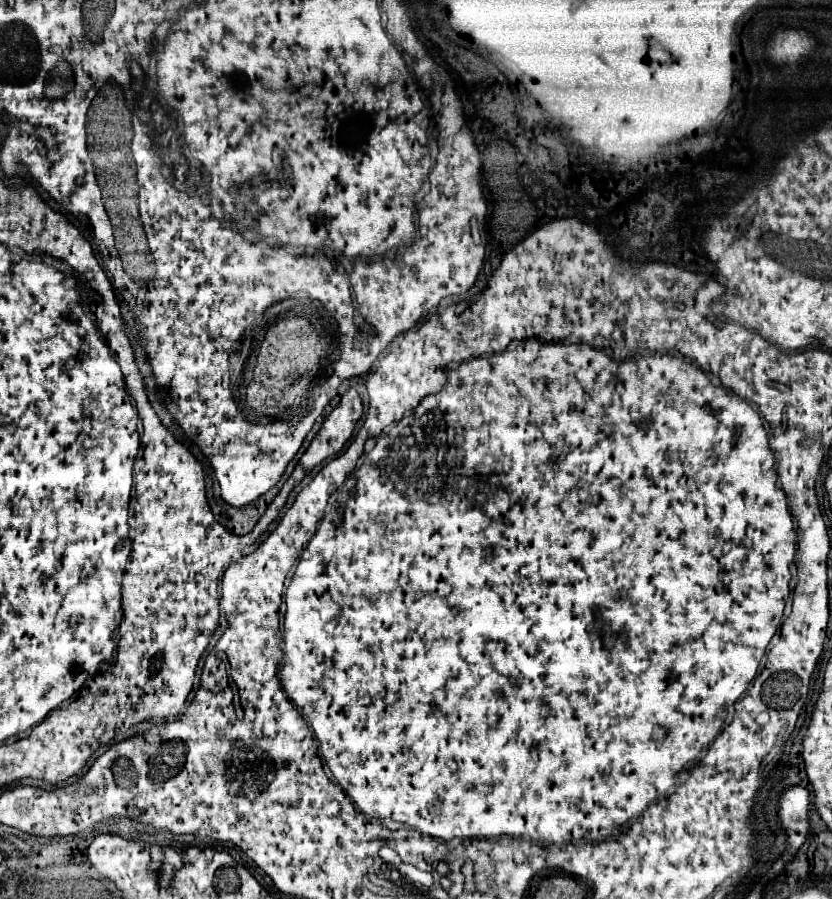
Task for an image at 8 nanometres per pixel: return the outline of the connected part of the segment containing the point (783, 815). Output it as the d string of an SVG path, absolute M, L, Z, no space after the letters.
M802 785L784 789L778 799L778 823L788 837L784 857L794 857L800 845L808 839L808 803L810 795Z

